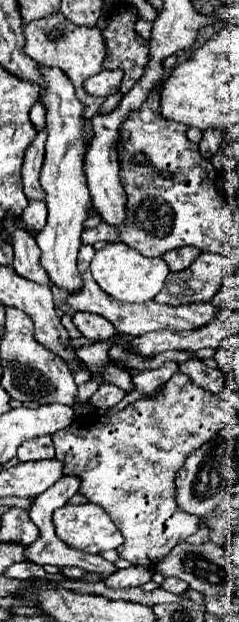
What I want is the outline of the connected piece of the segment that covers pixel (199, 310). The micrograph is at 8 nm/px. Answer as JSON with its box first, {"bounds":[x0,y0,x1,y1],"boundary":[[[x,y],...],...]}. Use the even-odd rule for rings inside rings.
{"bounds":[68,245,216,337],"boundary":[[[82,245],[80,253],[78,253],[78,271],[80,277],[84,281],[84,287],[80,291],[80,295],[68,295],[68,305],[76,311],[88,311],[88,313],[96,313],[102,315],[104,319],[108,319],[116,331],[130,335],[130,337],[140,337],[146,335],[150,331],[158,331],[158,329],[170,329],[170,331],[184,331],[184,329],[198,329],[202,327],[206,321],[210,321],[216,313],[212,303],[190,303],[190,305],[178,305],[178,307],[170,307],[170,305],[160,305],[156,301],[150,303],[122,303],[118,299],[110,299],[108,295],[102,295],[102,289],[98,287],[98,283],[94,283],[92,275],[90,275],[90,261],[94,257],[94,247],[92,245]]]}

